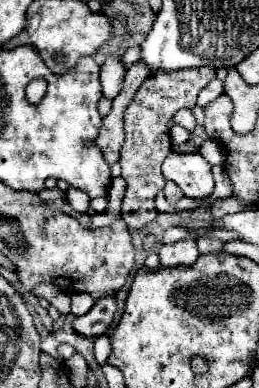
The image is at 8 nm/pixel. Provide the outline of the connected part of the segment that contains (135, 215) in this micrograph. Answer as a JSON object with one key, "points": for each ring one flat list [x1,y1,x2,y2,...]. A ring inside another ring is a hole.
{"points":[[189,68,175,72,157,72,157,76,149,76,131,104,125,110,125,144,121,146,121,176,125,178,126,192,121,205,122,219,130,230,142,229,153,221,149,212,157,212,155,196,165,186,165,178,161,174,161,164,165,156,171,152,171,136,169,122,181,108,195,108,197,94,215,78,213,68]]}

